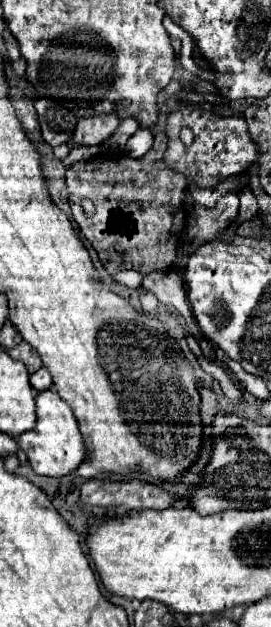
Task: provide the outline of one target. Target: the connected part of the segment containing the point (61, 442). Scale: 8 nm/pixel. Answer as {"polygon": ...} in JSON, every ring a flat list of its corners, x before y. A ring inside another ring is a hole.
{"polygon":[[53,389,37,393,35,401,37,401,37,425,31,431,21,433,21,437,17,439,19,447,29,457,29,463,37,475,47,477,69,475,85,457,83,439,77,429,77,421,71,413,71,407]]}

